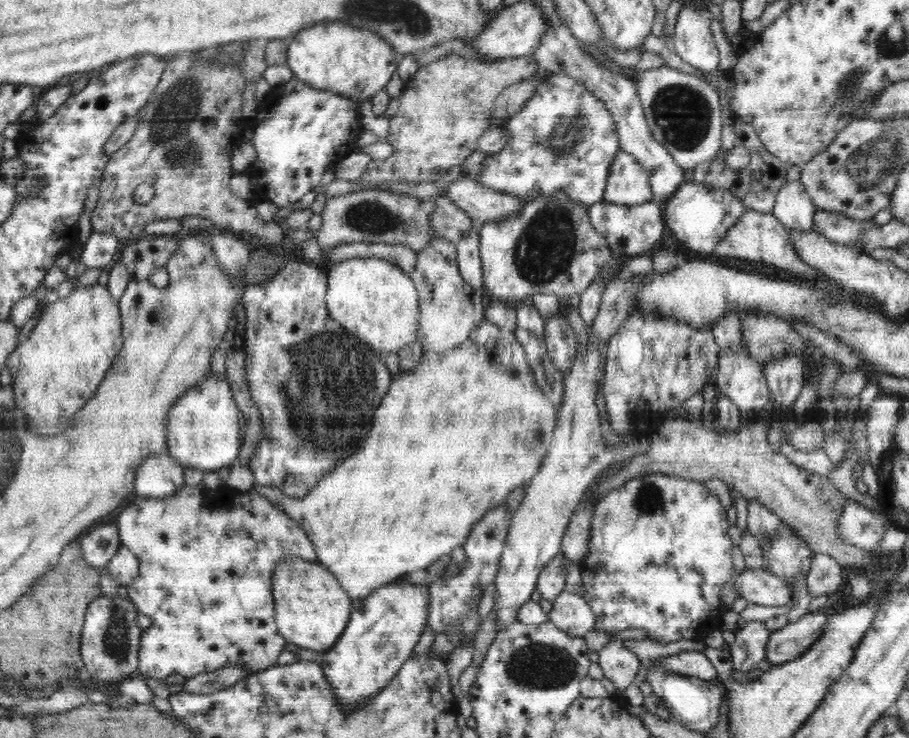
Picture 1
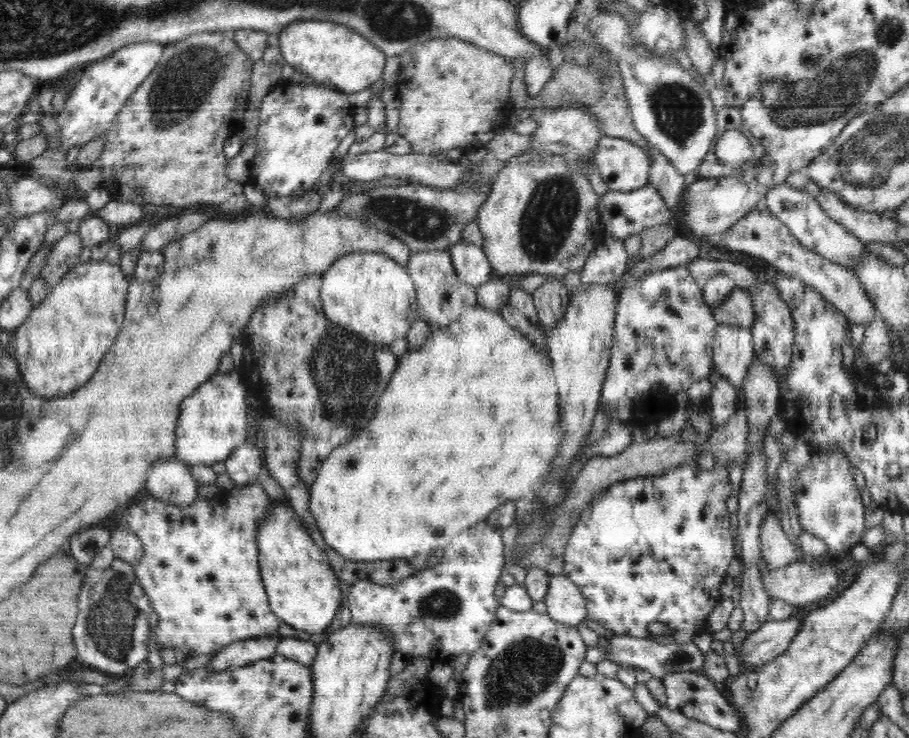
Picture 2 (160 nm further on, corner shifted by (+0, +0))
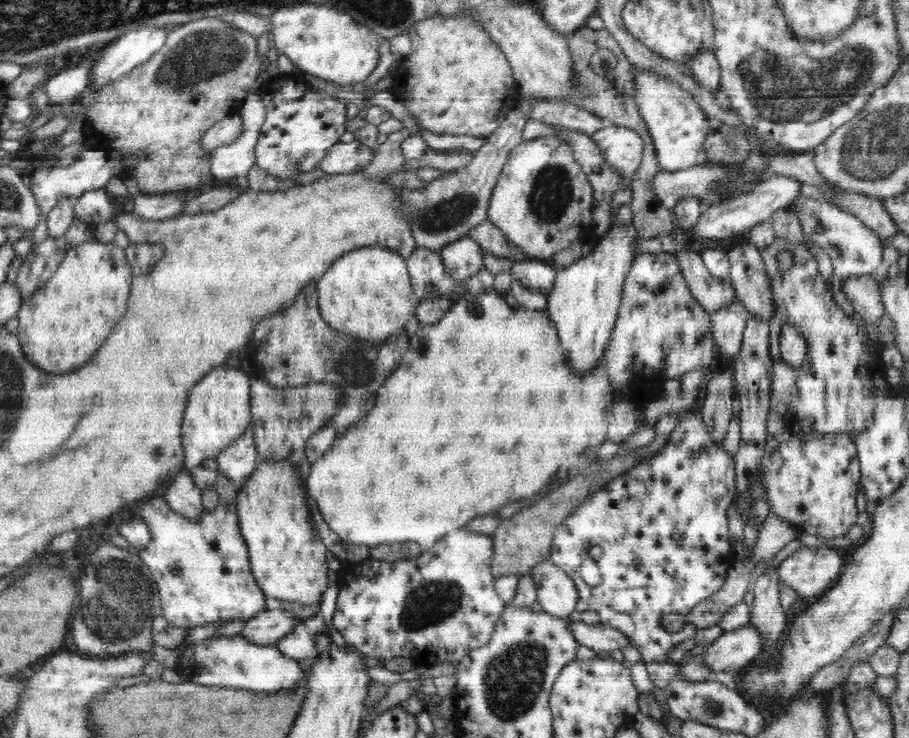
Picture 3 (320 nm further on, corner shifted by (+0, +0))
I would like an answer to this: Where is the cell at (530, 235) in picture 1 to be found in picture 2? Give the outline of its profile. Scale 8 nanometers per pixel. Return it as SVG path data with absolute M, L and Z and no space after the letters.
M512 157L492 181L492 190L480 208L476 223L482 231L483 254L488 257L494 277L503 281L526 274L540 274L547 279L563 282L568 270L580 271L587 258L605 237L598 214L600 196L595 193L585 174L570 171L562 157L529 159Z

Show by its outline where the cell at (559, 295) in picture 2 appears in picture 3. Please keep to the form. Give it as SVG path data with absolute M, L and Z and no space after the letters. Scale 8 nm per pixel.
M519 259L511 263L512 280L520 282L531 290L543 292L544 296L549 296L556 282L555 264L538 259Z

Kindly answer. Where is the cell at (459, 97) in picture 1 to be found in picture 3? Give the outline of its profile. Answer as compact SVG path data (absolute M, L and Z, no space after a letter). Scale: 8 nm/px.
M468 13L430 17L415 22L409 30L412 52L399 60L393 72L395 79L390 89L393 96L404 104L411 115L416 115L417 124L435 134L490 137L498 122L506 118L506 112L500 112L502 106L498 108L494 106L494 102L504 102L504 98L519 99L521 96L504 51L490 39L488 31Z

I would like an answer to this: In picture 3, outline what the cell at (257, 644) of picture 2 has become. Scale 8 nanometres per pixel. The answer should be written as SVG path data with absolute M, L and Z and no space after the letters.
M267 608L253 616L240 634L259 646L276 646L280 638L291 634L300 623L290 611Z

